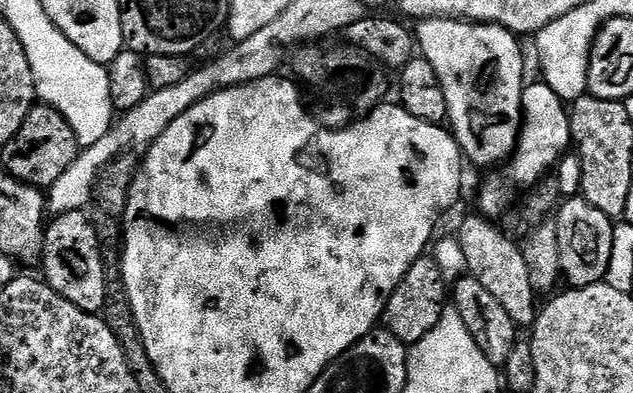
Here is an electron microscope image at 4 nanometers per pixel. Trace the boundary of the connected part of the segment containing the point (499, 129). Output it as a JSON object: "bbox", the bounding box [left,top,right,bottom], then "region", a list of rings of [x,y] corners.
{"bbox":[416,16,524,168],"region":[[[443,16],[422,18],[417,24],[416,44],[421,59],[432,62],[432,70],[444,86],[448,124],[463,157],[478,168],[509,161],[522,131],[524,79],[519,37],[499,24],[476,24]]]}

